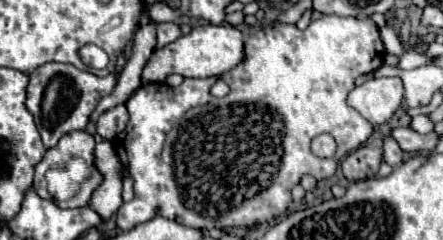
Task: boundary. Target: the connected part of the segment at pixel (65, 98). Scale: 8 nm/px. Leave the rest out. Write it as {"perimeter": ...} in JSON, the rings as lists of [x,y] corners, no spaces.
{"perimeter":[[[46,63],[34,69],[34,73],[30,73],[28,77],[30,81],[26,87],[26,109],[32,113],[46,149],[54,147],[60,141],[60,137],[72,131],[86,129],[90,113],[102,97],[112,93],[118,81],[116,71],[106,77],[94,77],[92,73],[80,71],[68,63]]]}

